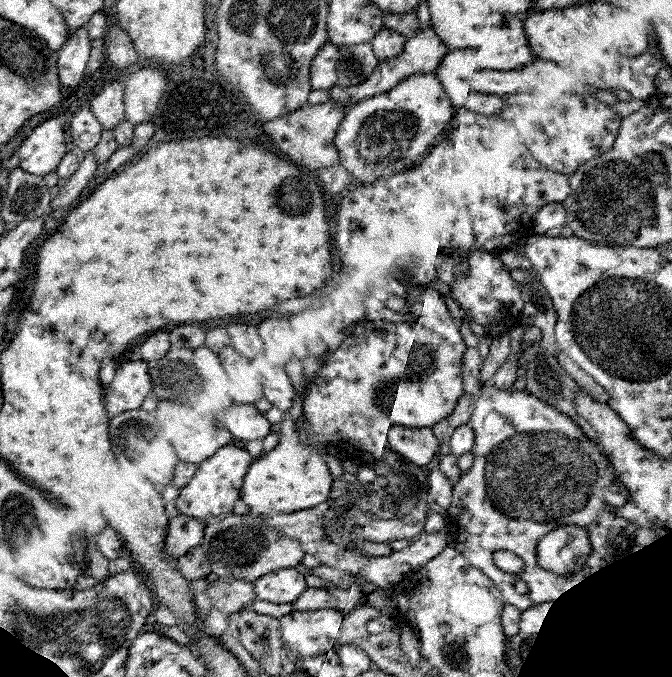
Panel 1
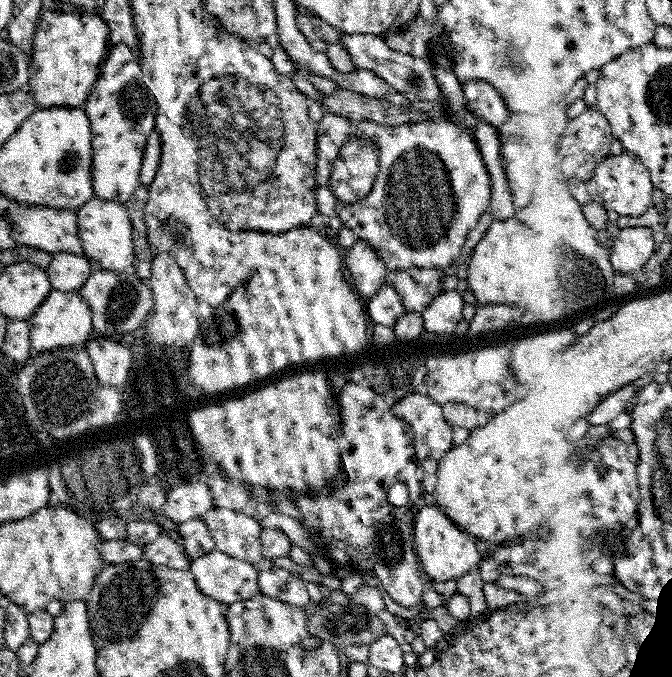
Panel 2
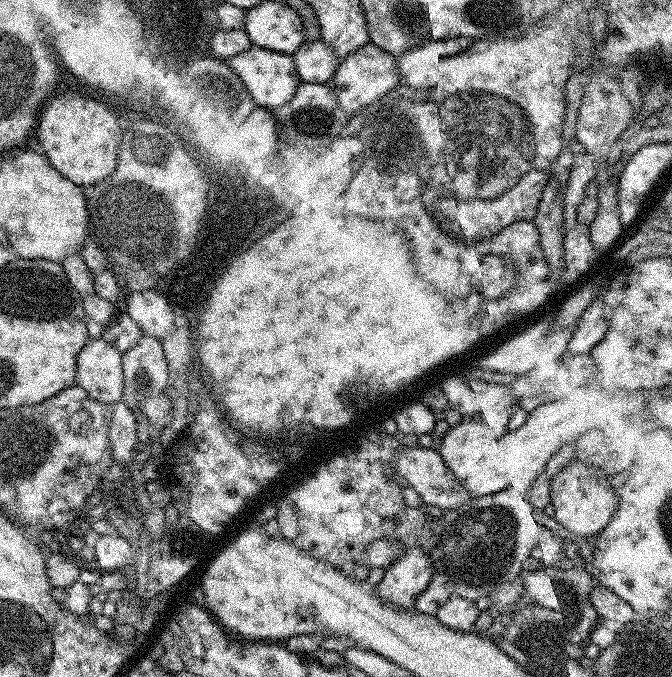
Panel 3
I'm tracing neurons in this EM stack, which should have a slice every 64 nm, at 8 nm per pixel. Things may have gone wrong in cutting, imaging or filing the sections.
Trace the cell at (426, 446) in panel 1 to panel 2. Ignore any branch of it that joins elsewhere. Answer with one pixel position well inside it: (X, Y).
(519, 157)

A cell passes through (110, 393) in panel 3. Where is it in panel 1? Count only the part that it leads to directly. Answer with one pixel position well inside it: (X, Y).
(42, 152)

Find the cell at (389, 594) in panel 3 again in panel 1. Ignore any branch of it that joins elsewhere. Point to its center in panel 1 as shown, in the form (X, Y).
(215, 489)

